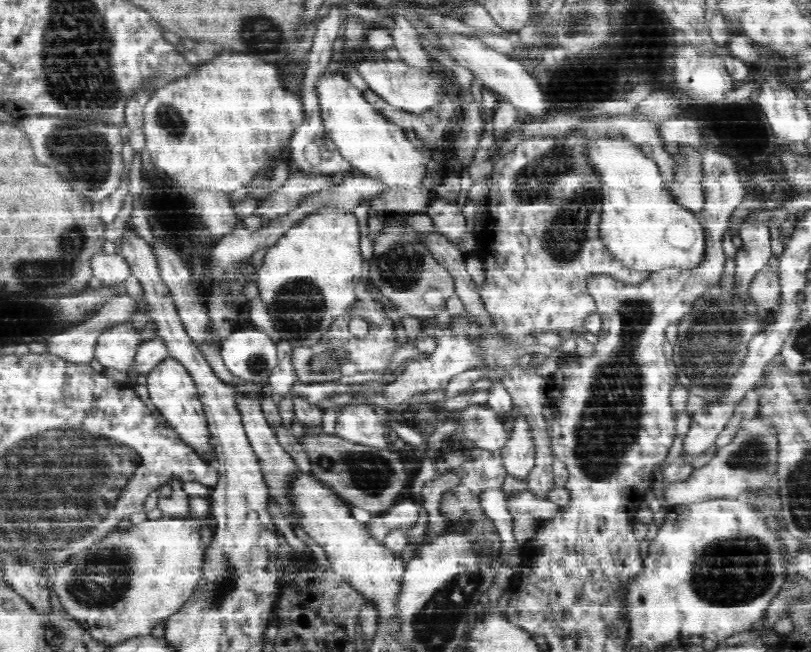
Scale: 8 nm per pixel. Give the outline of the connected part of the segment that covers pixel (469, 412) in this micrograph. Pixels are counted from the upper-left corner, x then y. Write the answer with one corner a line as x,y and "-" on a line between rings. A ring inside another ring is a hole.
485,404
468,405
466,410
462,410
460,416
454,418
460,424
459,434
454,435
456,440
462,443
470,440
475,448
499,451
508,440
509,427
492,409

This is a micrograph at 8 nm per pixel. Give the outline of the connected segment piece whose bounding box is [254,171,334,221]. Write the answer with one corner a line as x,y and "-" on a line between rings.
292,171
284,184
260,201
260,208
254,214
270,220
278,218
296,208
306,196
312,196
320,190
333,186
332,176
318,174
302,174

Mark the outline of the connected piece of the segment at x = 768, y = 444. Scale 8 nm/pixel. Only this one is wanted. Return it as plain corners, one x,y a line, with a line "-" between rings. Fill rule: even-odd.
744,419
728,445
717,449
711,461
695,469
688,480
674,482
666,488
668,504
692,504
706,498
738,498
745,490
768,486
778,468
779,442
775,431
762,419

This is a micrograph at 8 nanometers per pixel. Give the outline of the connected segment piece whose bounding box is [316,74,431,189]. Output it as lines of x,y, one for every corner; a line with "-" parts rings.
322,74
316,80
316,92
320,98
323,126
328,137
337,146
338,152
348,161
352,170
358,170
370,178
379,180
390,188
422,188
426,178
428,162
431,160
430,151
422,151
414,142
410,142
404,130
392,121
380,115
368,100
364,99
363,92
356,89
342,74

